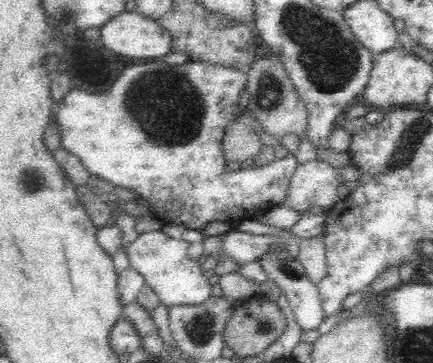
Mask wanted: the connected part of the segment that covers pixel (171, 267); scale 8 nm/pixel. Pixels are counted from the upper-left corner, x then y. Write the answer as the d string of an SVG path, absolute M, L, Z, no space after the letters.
M160 232L138 234L136 240L129 244L126 252L130 266L141 272L145 283L156 292L159 302L172 306L200 306L211 297L209 275L202 272L198 259L188 256L190 242L175 239Z

